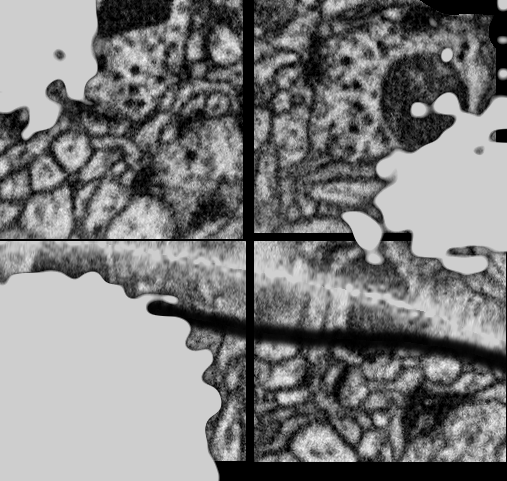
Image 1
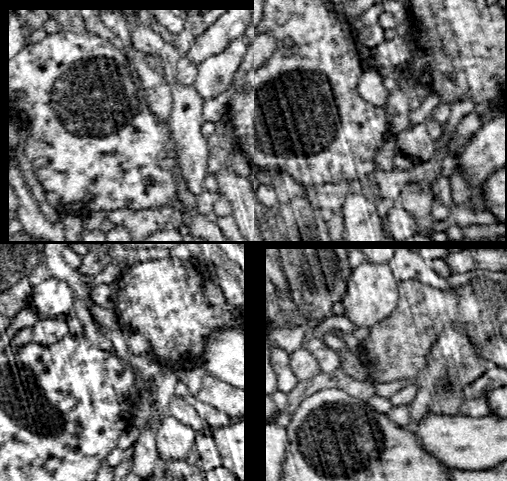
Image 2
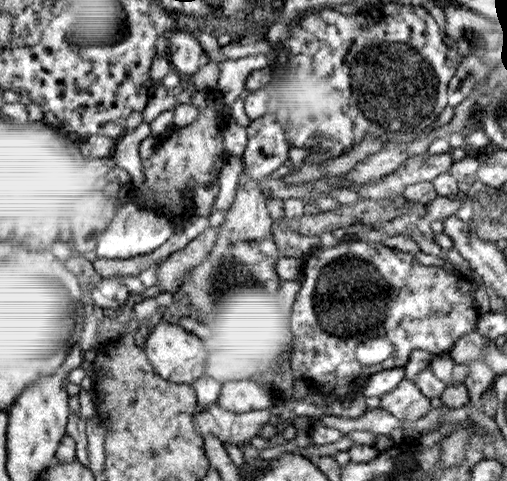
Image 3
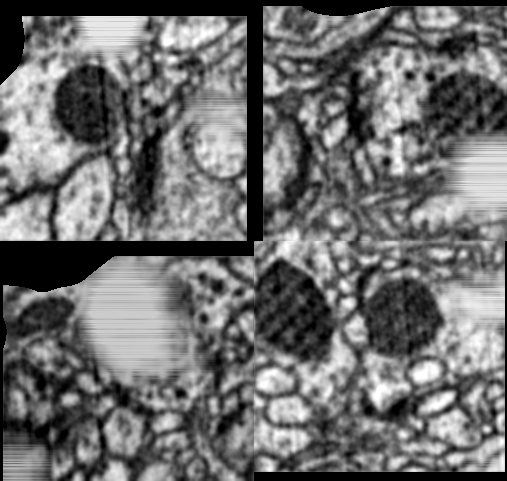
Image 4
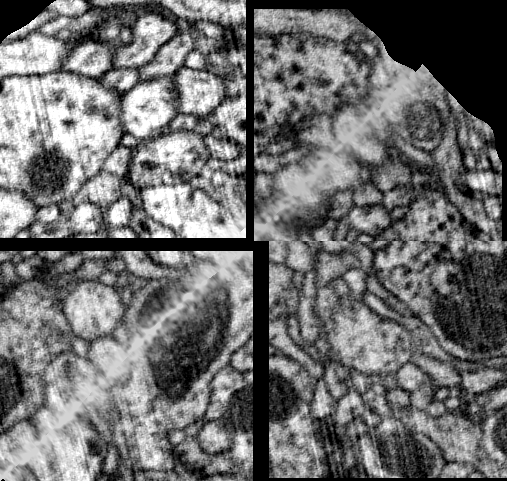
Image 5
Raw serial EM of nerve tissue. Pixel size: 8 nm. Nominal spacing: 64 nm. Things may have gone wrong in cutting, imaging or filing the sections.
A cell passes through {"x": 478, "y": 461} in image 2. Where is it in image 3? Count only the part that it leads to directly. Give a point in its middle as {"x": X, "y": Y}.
{"x": 38, "y": 420}

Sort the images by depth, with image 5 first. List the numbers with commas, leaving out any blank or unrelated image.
5, 4, 3, 1, 2

